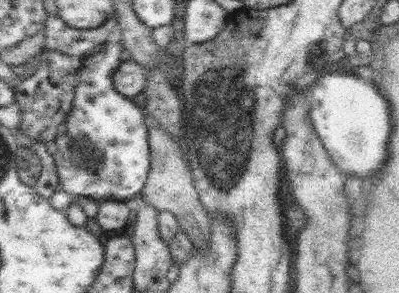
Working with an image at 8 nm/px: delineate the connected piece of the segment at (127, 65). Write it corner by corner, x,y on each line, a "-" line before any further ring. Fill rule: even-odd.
134,58
120,62
113,75
113,84
124,97
132,100
146,89
146,68

